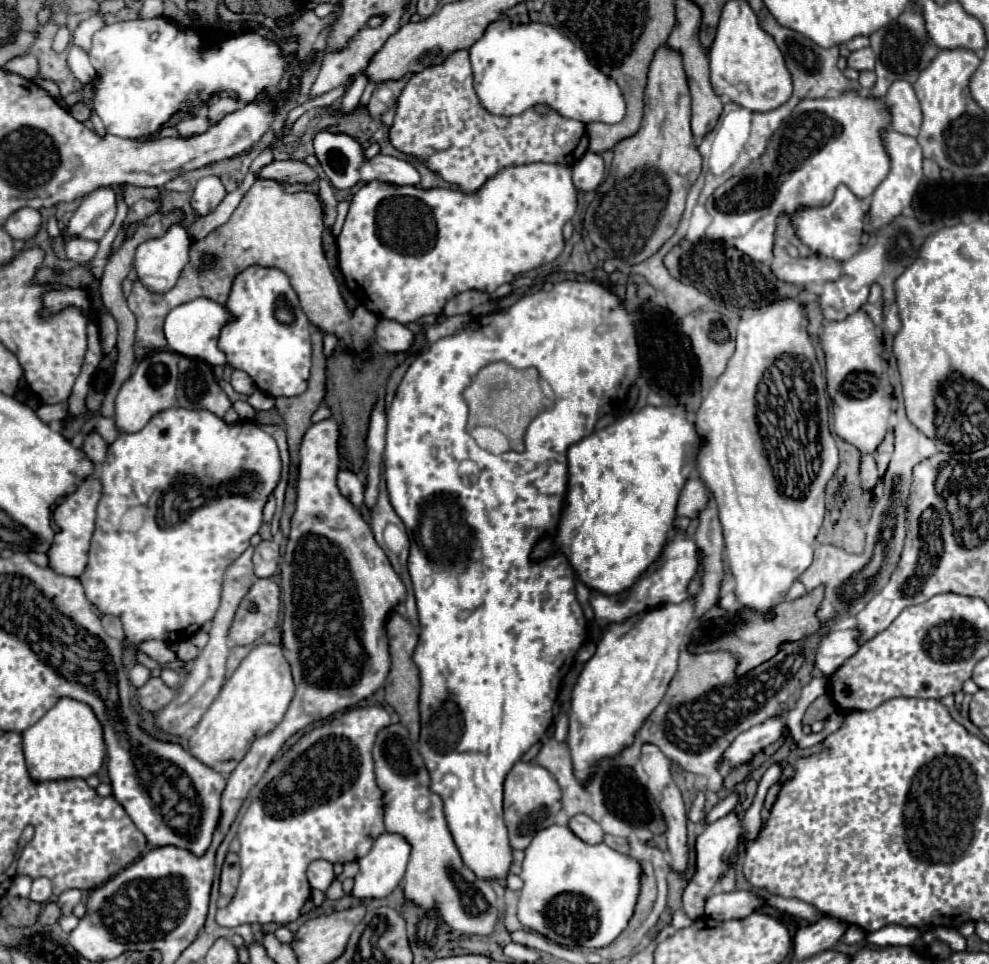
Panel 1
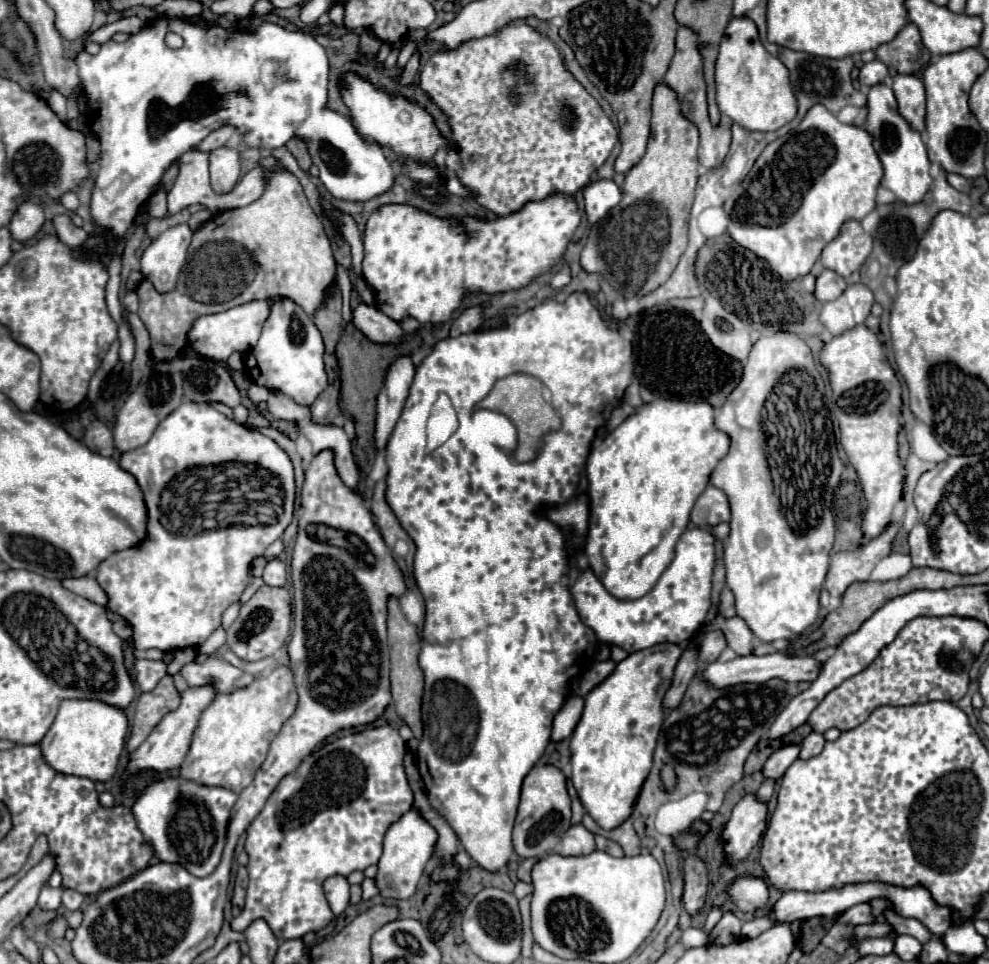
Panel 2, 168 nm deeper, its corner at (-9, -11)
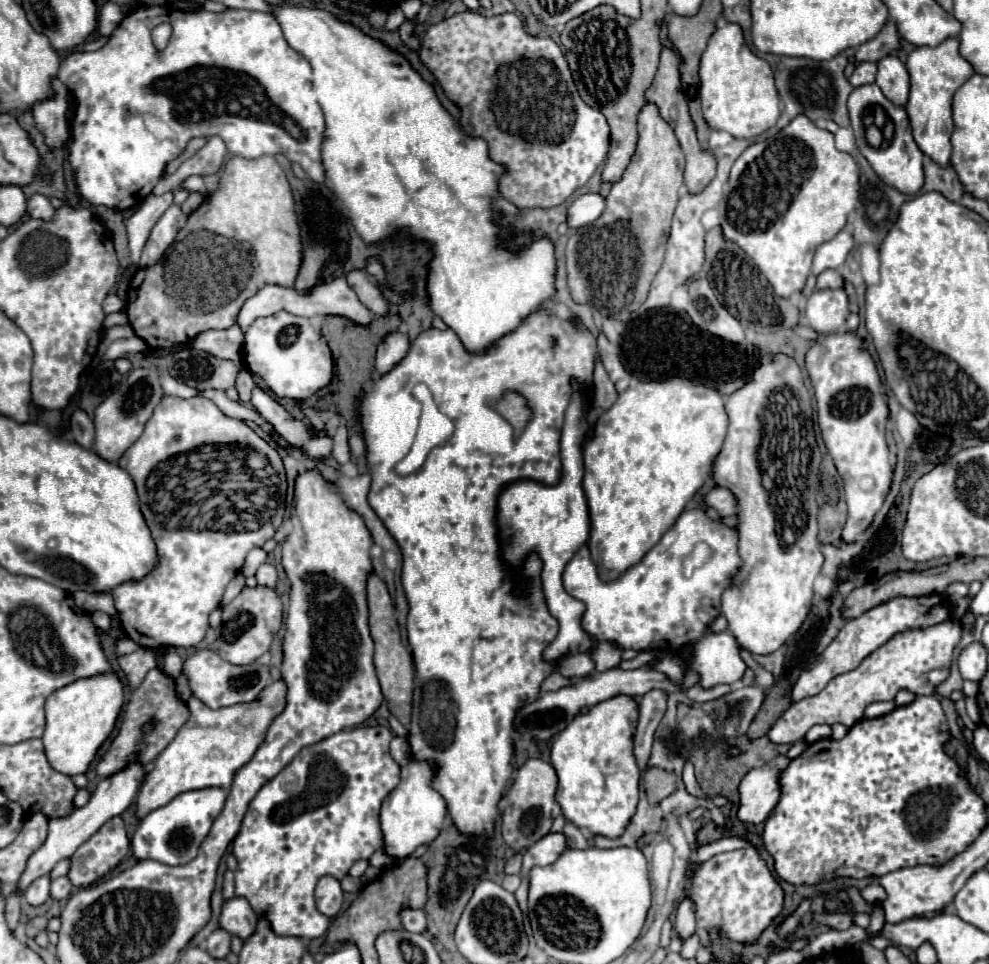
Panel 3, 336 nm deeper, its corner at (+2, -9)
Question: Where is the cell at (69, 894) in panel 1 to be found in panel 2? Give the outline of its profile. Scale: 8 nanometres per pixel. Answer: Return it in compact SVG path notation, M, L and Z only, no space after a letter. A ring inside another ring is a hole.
M63 889L63 905L65 905L69 911L81 909L83 903L85 903L85 895L81 895L81 893L75 891L75 889Z

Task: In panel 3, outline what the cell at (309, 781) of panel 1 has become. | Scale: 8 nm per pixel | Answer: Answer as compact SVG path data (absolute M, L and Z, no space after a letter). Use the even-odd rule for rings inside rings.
M359 726L338 731L310 747L304 747L290 765L270 779L250 801L242 827L232 843L238 859L236 895L244 897L254 913L272 925L276 935L296 935L304 939L322 937L330 919L316 909L314 887L324 875L346 877L352 863L368 859L382 847L380 843L380 805L384 797L400 783L400 767L392 759L388 743L392 739L385 726Z

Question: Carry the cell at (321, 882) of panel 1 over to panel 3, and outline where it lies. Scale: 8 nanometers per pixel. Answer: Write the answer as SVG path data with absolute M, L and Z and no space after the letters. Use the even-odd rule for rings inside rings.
M320 877L316 883L316 907L326 917L334 917L342 907L340 881L334 877Z

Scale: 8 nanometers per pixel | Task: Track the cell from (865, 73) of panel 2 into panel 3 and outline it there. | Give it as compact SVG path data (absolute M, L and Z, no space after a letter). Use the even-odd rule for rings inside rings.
M858 63L852 77L850 77L850 83L852 87L860 87L860 85L868 85L876 79L876 63Z

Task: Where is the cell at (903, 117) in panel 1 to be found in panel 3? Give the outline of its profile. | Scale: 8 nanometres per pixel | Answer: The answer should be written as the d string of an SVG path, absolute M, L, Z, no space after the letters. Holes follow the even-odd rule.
M896 55L884 57L878 63L876 85L884 91L886 99L892 101L896 107L904 107L908 103L910 75L906 71L906 65Z

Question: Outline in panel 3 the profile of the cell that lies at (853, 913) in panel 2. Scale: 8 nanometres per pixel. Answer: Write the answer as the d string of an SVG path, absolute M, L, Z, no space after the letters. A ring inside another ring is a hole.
M872 883L872 885L868 885L868 887L862 889L862 897L864 897L868 903L880 903L880 901L884 901L884 889L882 889L880 885Z

